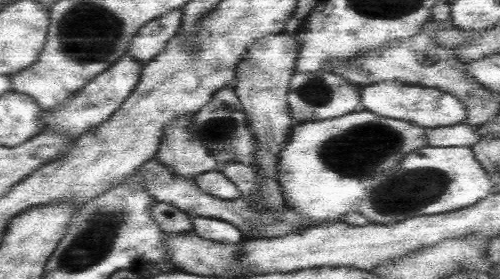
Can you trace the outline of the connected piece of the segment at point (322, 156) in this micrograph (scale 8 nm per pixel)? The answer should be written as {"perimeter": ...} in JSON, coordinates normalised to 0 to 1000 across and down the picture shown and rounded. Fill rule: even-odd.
{"perimeter":[[[730,391],[590,448],[554,591],[554,649],[566,670],[570,742],[626,799],[678,799],[674,785],[718,763],[718,735],[742,692],[754,627],[786,613],[810,556],[842,527],[858,527],[850,455],[762,419]]]}

